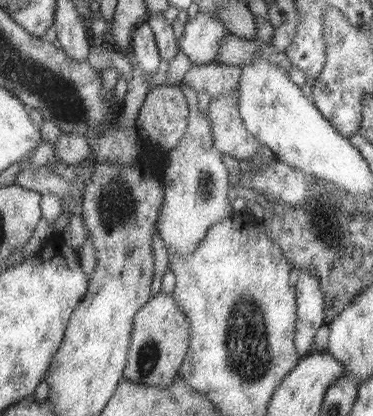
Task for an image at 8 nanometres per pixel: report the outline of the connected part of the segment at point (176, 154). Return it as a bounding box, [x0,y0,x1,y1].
[157,50,232,258]

